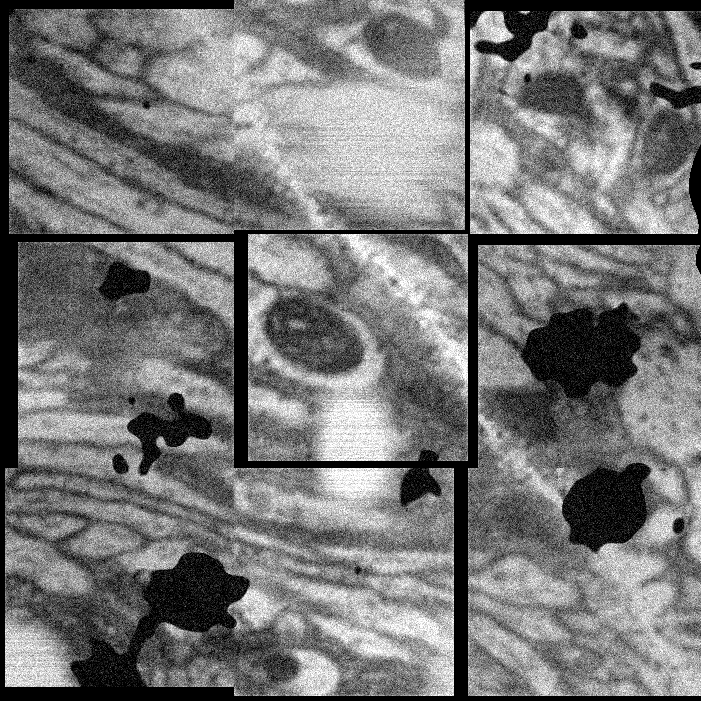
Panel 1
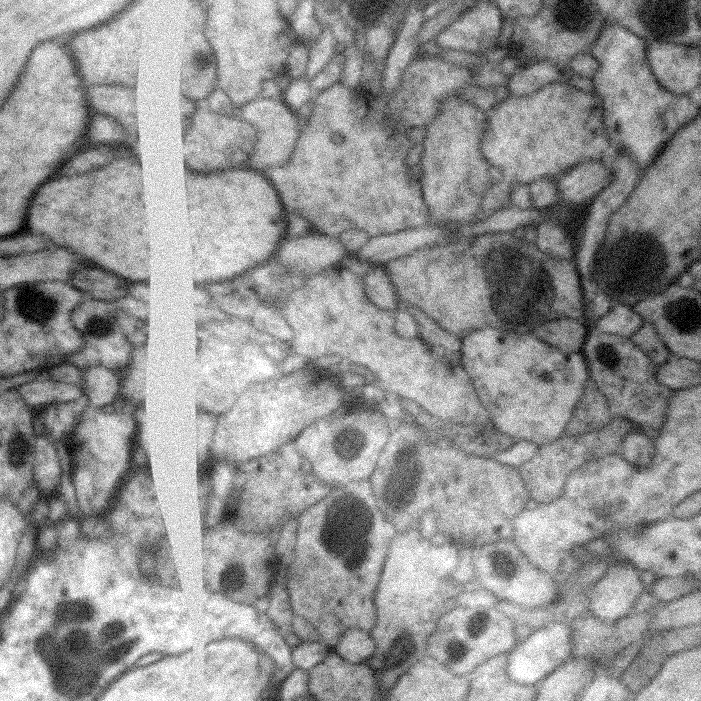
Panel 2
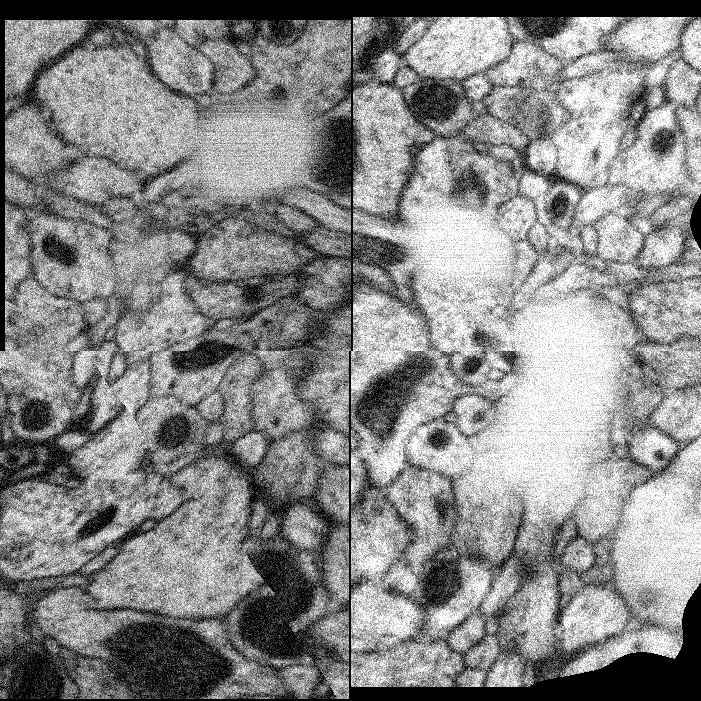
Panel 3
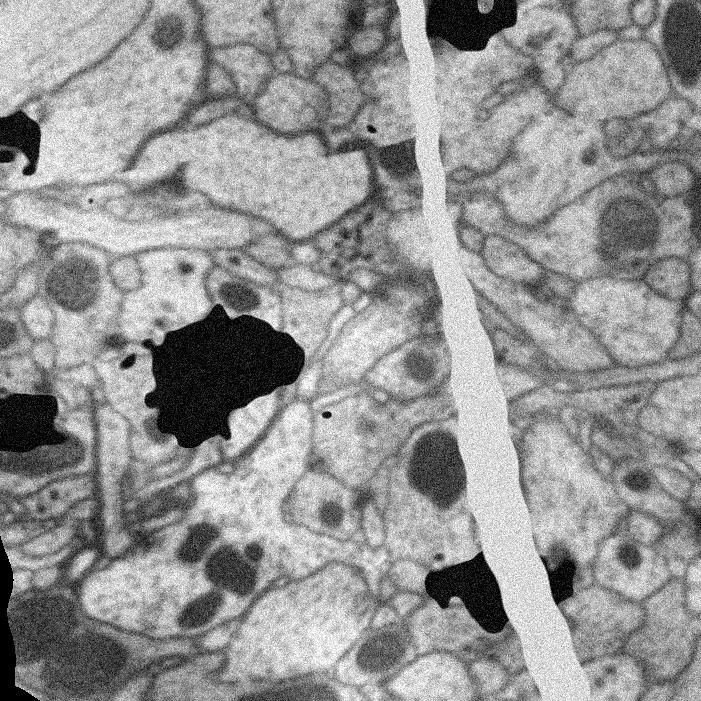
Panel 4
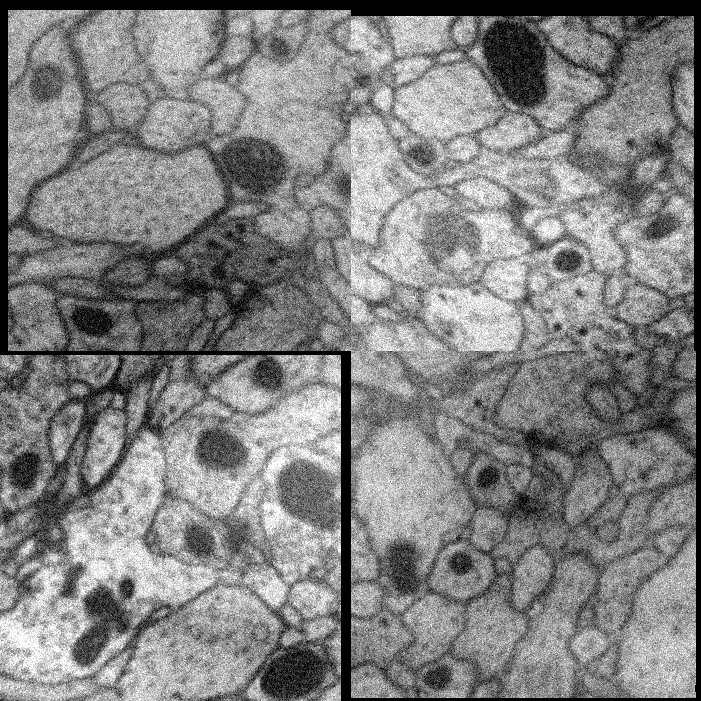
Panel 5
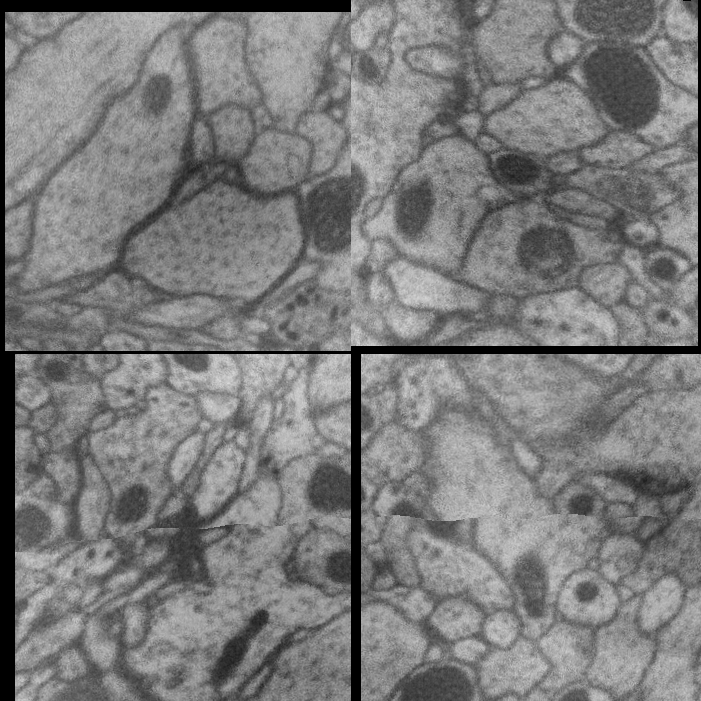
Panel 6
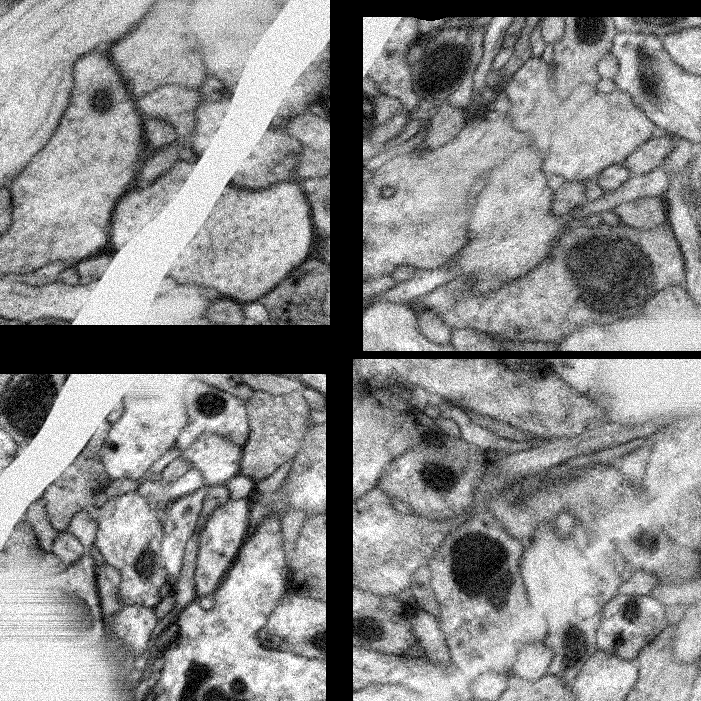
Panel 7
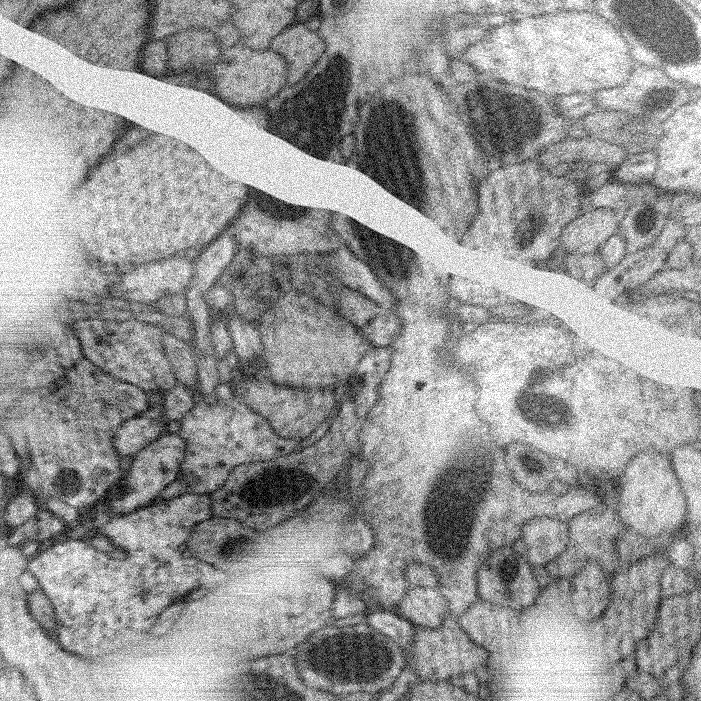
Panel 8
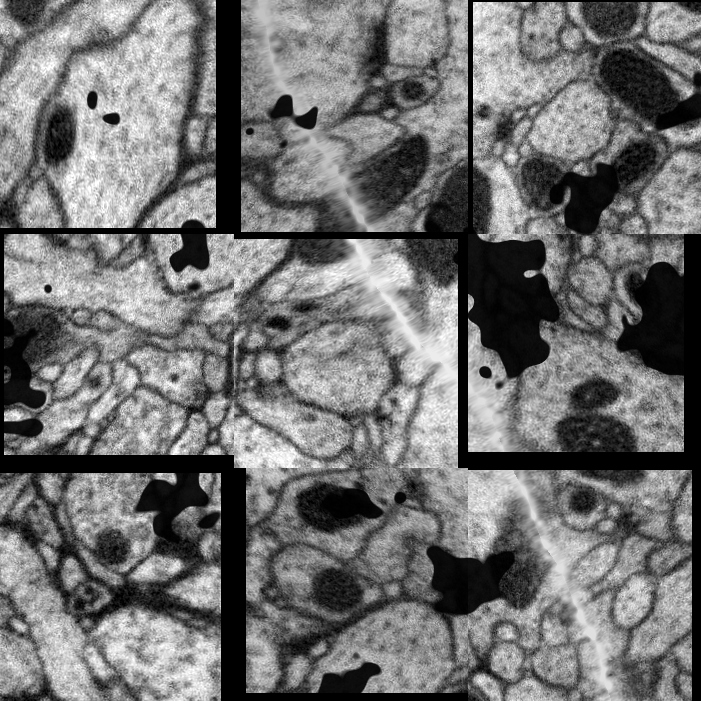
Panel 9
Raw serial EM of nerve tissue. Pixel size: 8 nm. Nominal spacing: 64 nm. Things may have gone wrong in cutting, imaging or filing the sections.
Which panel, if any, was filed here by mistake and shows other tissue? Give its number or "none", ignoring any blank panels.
1

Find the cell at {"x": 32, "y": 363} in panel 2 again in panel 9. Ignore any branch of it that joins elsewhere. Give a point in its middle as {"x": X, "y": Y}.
{"x": 125, "y": 381}

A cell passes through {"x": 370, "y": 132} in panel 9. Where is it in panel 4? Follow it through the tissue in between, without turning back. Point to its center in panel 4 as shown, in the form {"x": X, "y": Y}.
{"x": 345, "y": 94}

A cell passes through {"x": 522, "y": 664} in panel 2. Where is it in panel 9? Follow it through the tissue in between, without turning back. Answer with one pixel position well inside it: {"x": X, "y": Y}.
{"x": 632, "y": 602}

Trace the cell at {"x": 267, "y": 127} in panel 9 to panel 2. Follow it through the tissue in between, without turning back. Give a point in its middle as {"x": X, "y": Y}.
{"x": 127, "y": 106}

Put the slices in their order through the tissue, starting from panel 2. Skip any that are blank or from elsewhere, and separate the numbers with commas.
2, 7, 4, 5, 6, 3, 8, 9

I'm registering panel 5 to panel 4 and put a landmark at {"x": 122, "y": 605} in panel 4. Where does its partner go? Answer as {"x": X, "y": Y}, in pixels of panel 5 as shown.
{"x": 19, "y": 655}

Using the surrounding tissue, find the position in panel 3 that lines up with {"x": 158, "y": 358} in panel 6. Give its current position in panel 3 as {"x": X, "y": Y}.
{"x": 33, "y": 252}

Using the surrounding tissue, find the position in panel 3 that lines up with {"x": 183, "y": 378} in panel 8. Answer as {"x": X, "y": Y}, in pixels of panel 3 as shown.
{"x": 120, "y": 280}

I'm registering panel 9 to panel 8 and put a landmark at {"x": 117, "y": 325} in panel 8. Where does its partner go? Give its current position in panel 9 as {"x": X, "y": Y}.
{"x": 172, "y": 350}

